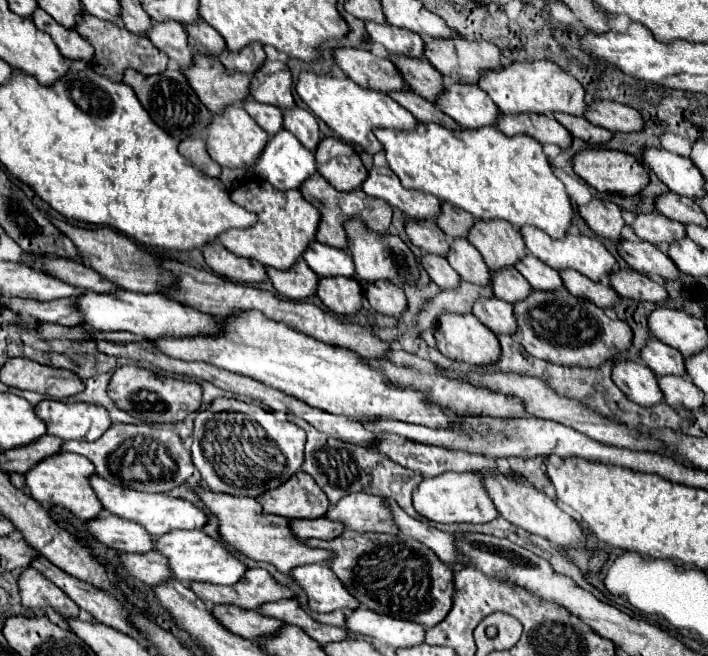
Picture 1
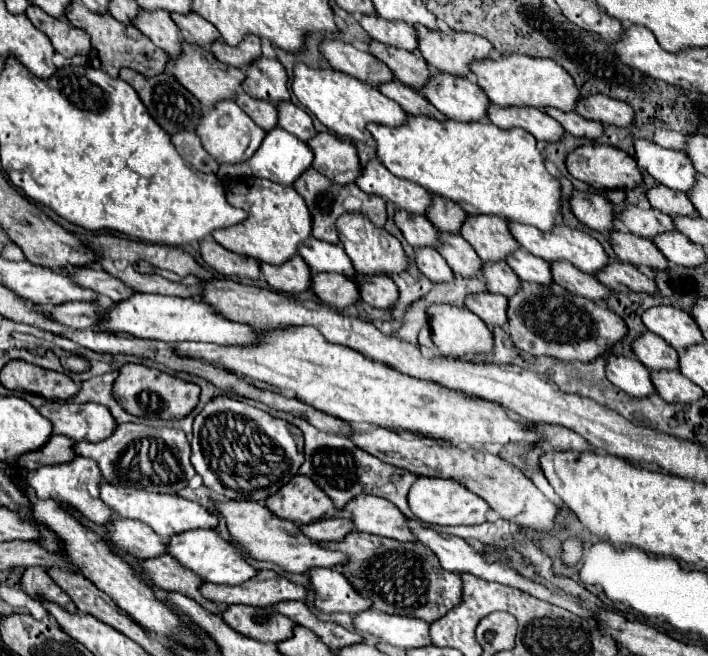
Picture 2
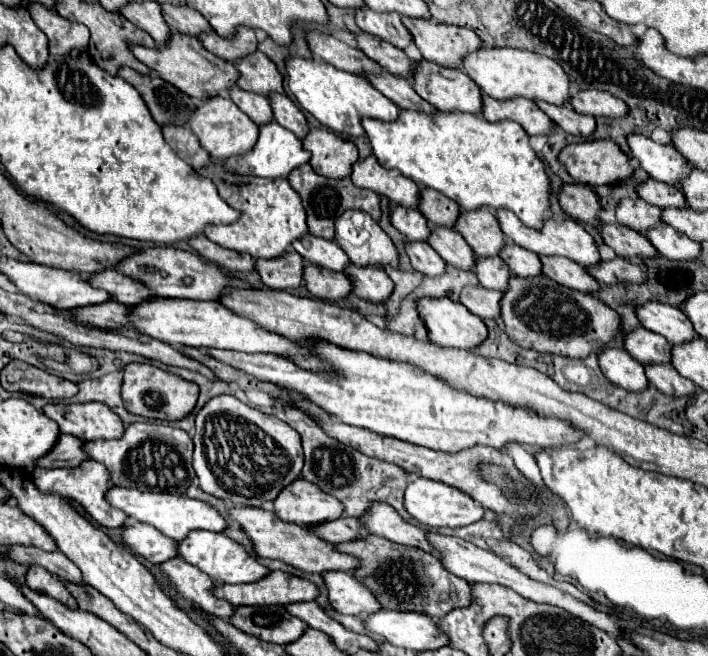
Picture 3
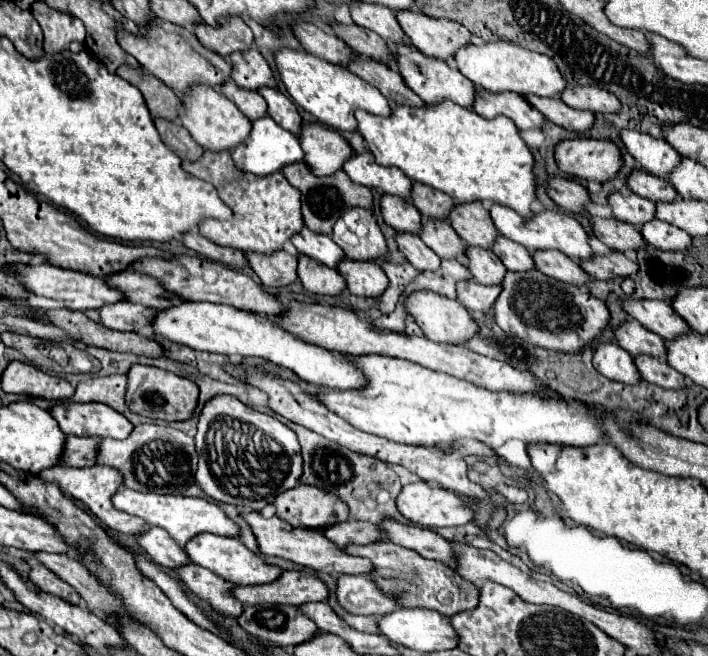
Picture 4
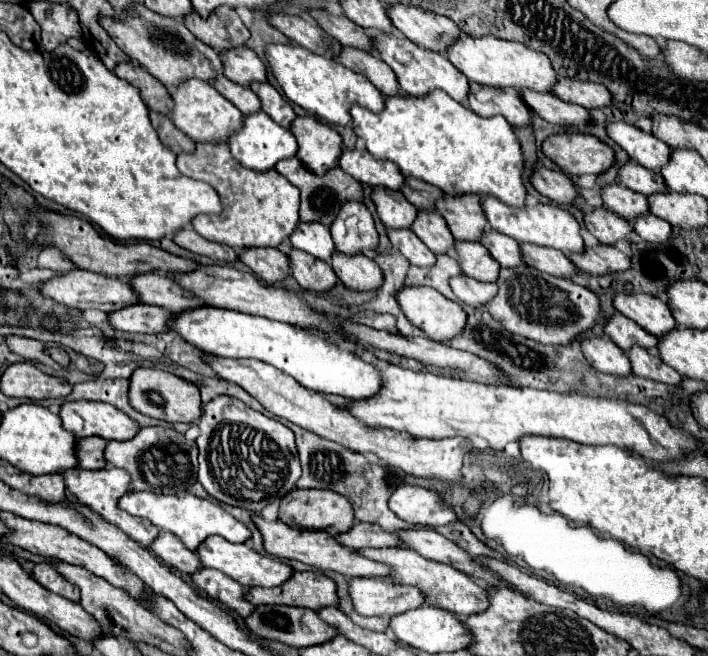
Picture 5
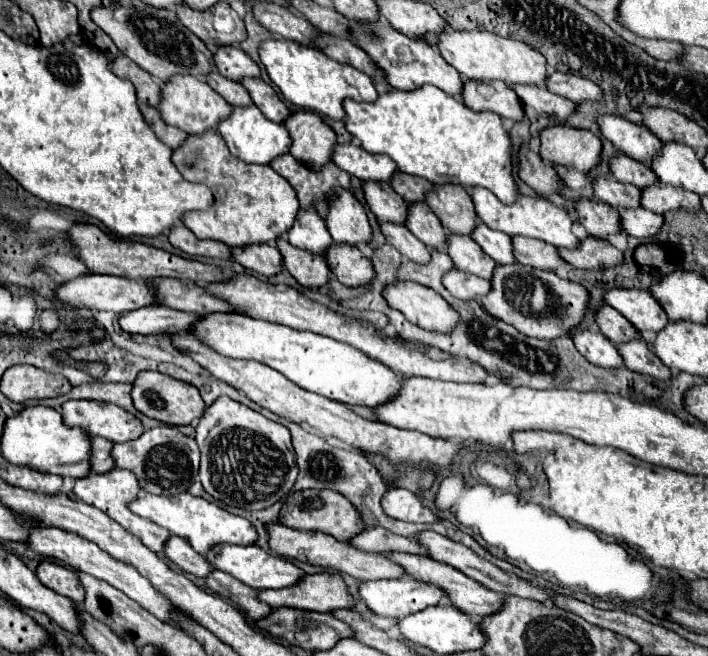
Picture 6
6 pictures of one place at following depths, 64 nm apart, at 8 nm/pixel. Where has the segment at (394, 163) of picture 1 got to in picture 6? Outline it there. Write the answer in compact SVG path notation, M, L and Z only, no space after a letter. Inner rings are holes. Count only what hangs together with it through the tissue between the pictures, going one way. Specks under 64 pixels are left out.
M424 86L414 92L390 90L376 98L376 102L344 100L346 130L362 142L362 148L372 154L388 154L400 172L422 176L432 184L458 184L464 188L482 186L490 190L500 202L512 204L516 200L516 184L512 178L512 150L508 132L500 116L490 112L472 112L468 106L448 96L436 86Z

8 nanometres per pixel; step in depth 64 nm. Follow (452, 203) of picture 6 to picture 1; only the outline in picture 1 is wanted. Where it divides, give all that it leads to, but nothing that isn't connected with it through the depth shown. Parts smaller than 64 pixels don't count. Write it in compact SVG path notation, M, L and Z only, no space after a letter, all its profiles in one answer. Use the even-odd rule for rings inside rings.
M478 220L468 232L468 242L478 248L490 270L514 266L526 256L526 246L518 230L504 220Z

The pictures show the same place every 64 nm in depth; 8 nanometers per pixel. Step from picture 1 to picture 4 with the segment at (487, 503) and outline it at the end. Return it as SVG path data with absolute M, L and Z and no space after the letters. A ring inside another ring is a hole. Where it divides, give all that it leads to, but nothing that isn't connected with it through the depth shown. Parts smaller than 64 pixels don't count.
M424 480L402 486L396 498L396 508L410 522L426 528L460 526L474 518L474 512L458 494L440 486L430 486Z

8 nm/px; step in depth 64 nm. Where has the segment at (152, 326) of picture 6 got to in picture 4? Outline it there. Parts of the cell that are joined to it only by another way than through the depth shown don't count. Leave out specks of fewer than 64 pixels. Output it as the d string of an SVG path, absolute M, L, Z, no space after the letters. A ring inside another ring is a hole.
M116 302L116 304L106 304L98 312L102 316L102 324L110 330L144 332L152 326L154 308L140 308L140 304L132 302Z

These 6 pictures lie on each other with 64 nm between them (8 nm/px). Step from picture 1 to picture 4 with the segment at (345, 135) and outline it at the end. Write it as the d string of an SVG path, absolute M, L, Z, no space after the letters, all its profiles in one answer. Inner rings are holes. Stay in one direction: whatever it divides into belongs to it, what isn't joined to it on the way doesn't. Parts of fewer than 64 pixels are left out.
M290 48L276 50L274 62L276 62L278 74L280 74L290 98L300 108L304 108L306 112L316 116L316 120L320 120L322 124L326 124L330 128L356 130L354 110L358 110L358 108L362 108L370 114L378 114L378 116L388 116L392 112L392 108L388 106L388 100L380 94L378 88L370 86L366 80L352 74L344 66L336 66L336 64L320 60L318 56L312 56L308 52L290 50Z

